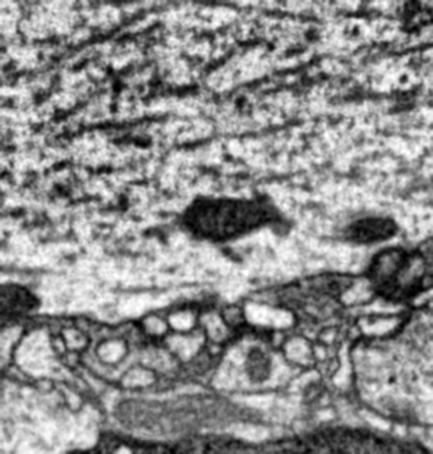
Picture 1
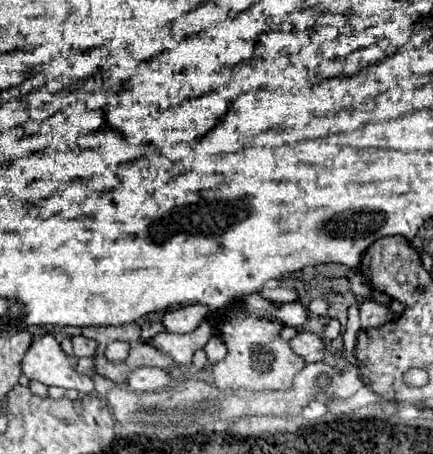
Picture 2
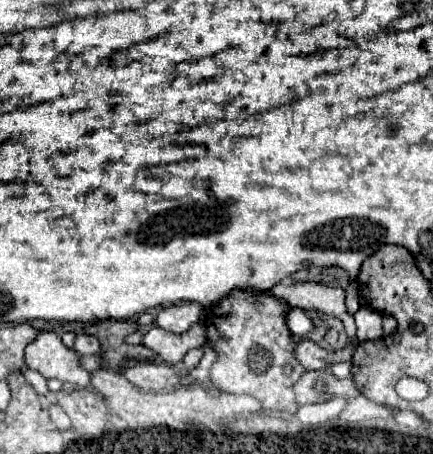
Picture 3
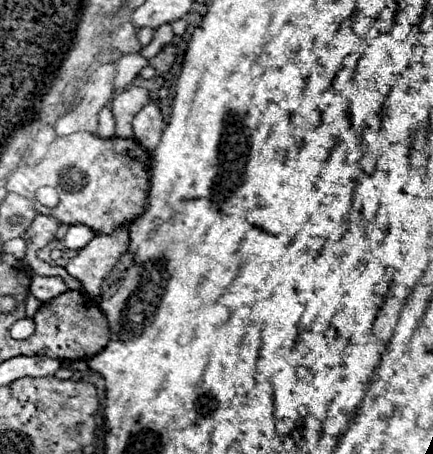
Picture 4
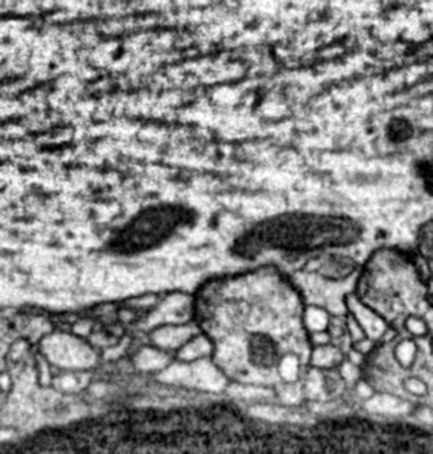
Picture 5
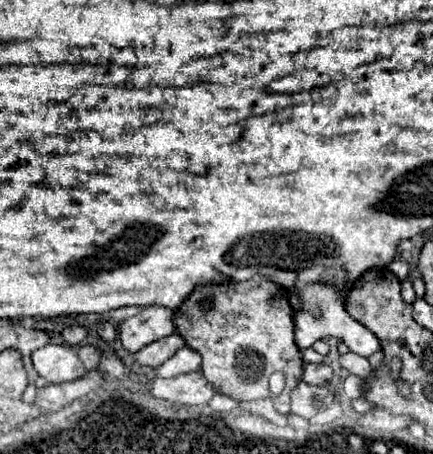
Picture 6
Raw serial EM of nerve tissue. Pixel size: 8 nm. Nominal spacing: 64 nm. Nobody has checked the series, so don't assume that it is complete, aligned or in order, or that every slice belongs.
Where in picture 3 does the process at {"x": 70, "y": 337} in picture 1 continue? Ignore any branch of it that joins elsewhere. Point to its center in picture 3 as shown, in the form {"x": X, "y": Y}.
{"x": 85, "y": 345}

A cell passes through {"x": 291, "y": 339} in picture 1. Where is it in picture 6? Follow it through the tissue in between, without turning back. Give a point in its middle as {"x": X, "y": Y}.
{"x": 313, "y": 375}

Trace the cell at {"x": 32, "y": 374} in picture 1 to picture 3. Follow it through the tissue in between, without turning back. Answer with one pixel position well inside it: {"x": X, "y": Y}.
{"x": 51, "y": 358}

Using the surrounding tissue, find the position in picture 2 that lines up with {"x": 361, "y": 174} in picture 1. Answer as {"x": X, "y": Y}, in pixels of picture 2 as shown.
{"x": 355, "y": 164}

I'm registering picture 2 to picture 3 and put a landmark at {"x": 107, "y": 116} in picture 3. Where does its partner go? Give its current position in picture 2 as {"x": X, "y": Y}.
{"x": 98, "y": 120}

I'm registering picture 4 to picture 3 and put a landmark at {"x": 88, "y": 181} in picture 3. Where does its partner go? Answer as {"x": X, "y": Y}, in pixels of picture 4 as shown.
{"x": 309, "y": 114}

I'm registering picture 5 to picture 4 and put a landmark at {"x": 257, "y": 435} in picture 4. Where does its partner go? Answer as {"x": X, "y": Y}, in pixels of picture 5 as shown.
{"x": 402, "y": 69}

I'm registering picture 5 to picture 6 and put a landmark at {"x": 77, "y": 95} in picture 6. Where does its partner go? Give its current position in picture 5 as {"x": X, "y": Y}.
{"x": 88, "y": 82}

